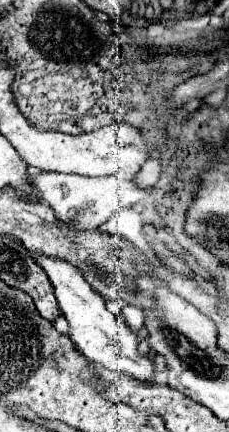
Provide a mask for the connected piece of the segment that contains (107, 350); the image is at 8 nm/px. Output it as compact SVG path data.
M33 255L33 259L45 269L49 281L53 283L59 307L61 307L65 319L69 321L69 335L71 335L73 343L79 347L79 351L85 355L85 359L91 363L99 363L109 371L121 371L139 381L155 383L153 361L149 357L141 357L137 353L137 345L139 345L137 335L133 331L129 331L123 325L123 321L105 307L105 299L83 279L79 269L59 257Z

